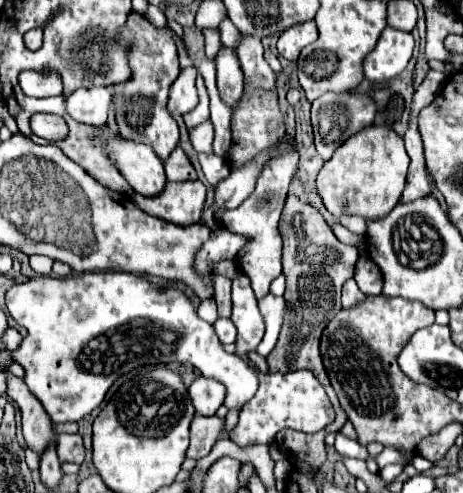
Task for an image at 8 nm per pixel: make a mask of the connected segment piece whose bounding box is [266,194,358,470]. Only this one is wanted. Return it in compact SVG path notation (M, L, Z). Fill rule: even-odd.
M288 194L288 198L286 198L282 218L280 218L280 234L284 238L282 266L284 266L284 276L286 276L286 292L284 292L286 314L284 314L284 324L282 324L278 344L272 350L272 354L268 354L266 360L268 360L272 372L292 372L292 370L300 370L300 368L312 370L312 374L316 374L316 378L324 386L326 394L330 396L330 402L336 408L336 420L316 434L284 430L284 432L276 434L276 442L282 444L290 454L300 456L302 460L310 462L318 470L322 466L322 462L326 460L326 446L324 446L326 434L338 432L344 426L344 422L348 420L348 416L344 414L344 408L340 406L336 392L326 376L326 370L322 366L318 344L320 344L322 330L342 308L340 288L348 278L354 276L358 250L354 246L342 244L332 234L330 226L322 218L322 214L316 208L312 208L310 204L298 200L294 194Z

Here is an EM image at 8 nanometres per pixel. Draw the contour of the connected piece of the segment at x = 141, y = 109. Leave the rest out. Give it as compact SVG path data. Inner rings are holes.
M132 14L128 24L122 28L122 40L134 42L130 48L130 68L132 78L114 86L114 104L116 104L116 122L122 138L132 142L144 142L154 148L158 158L164 162L170 152L178 146L180 134L178 124L172 114L166 110L168 88L180 74L178 54L172 42L170 30L156 30L144 16Z

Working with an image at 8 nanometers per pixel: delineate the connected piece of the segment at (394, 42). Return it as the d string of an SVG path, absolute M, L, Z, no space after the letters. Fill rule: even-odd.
M386 26L376 48L364 60L364 76L372 82L382 82L398 76L412 58L414 36Z

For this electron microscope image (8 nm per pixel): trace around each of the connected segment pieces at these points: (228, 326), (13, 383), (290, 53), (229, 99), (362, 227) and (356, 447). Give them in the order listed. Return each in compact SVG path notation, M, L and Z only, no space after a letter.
M218 318L214 322L214 330L216 330L220 342L224 342L224 344L236 342L236 326L232 324L230 318Z
M6 372L6 376L8 376L8 396L20 406L22 412L22 434L26 446L36 454L42 454L56 440L52 420L48 418L38 398L30 394L22 378L16 378L10 372Z
M302 22L302 24L294 24L288 30L284 30L278 38L278 52L280 56L284 56L286 60L296 60L300 50L308 44L312 44L318 38L318 28L316 22Z
M222 46L216 56L216 82L218 82L220 98L230 110L236 110L236 106L240 104L242 90L244 90L242 78L244 76L236 54Z
M345 215L340 217L339 223L355 234L363 235L367 230L366 220L360 216Z
M336 434L336 442L334 448L342 454L342 456L350 456L350 458L362 458L368 460L368 450L366 446L362 446L358 440L350 440L344 434Z

